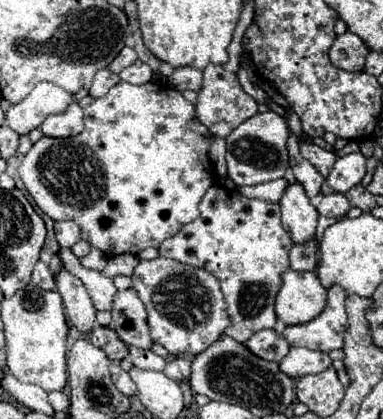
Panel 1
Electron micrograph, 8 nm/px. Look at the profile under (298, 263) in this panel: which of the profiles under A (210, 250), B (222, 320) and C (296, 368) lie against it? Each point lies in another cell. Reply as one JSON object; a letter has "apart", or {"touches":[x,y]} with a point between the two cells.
{"A":{"touches":[289,257]},"B":"apart","C":"apart"}

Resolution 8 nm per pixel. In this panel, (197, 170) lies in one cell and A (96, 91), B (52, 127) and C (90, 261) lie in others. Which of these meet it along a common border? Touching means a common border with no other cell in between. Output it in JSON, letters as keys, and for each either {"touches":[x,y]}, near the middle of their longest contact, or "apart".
{"A":{"touches":[107,91]},"B":{"touches":[70,136]},"C":{"touches":[101,251]}}

